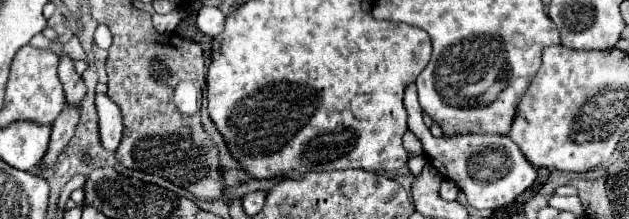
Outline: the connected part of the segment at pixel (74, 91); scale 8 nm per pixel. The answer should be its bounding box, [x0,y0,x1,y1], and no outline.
[59,54,87,106]

